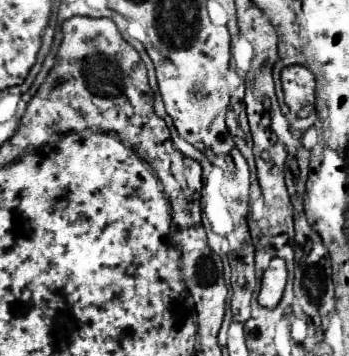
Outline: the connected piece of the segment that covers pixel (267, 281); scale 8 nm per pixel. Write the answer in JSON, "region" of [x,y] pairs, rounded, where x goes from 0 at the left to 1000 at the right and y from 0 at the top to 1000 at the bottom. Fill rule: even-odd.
{"region":[[[799,722],[777,728],[771,756],[754,767],[754,784],[748,784],[748,823],[736,834],[742,840],[742,857],[782,868],[799,851],[805,829],[811,829],[817,789],[822,789],[817,733],[799,728]]]}

